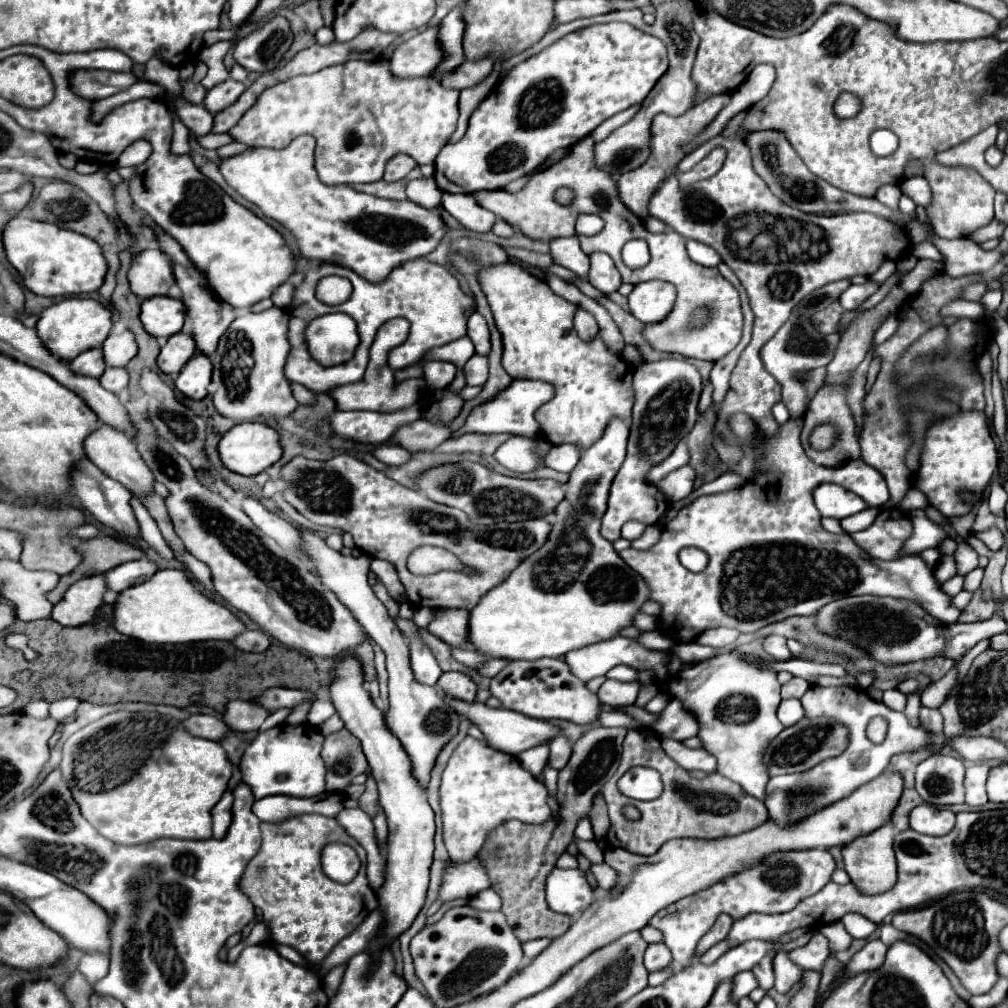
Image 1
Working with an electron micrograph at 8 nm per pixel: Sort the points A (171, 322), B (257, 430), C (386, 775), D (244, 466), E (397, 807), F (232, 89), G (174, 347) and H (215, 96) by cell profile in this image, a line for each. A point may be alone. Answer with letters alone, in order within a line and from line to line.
A
B D
C E
F H
G

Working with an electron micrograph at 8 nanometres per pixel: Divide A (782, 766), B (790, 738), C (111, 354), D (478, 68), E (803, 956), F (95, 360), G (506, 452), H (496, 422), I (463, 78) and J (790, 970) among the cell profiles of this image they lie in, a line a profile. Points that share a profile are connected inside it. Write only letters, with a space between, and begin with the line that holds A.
A B
C
D I
E
F
G
H
J

